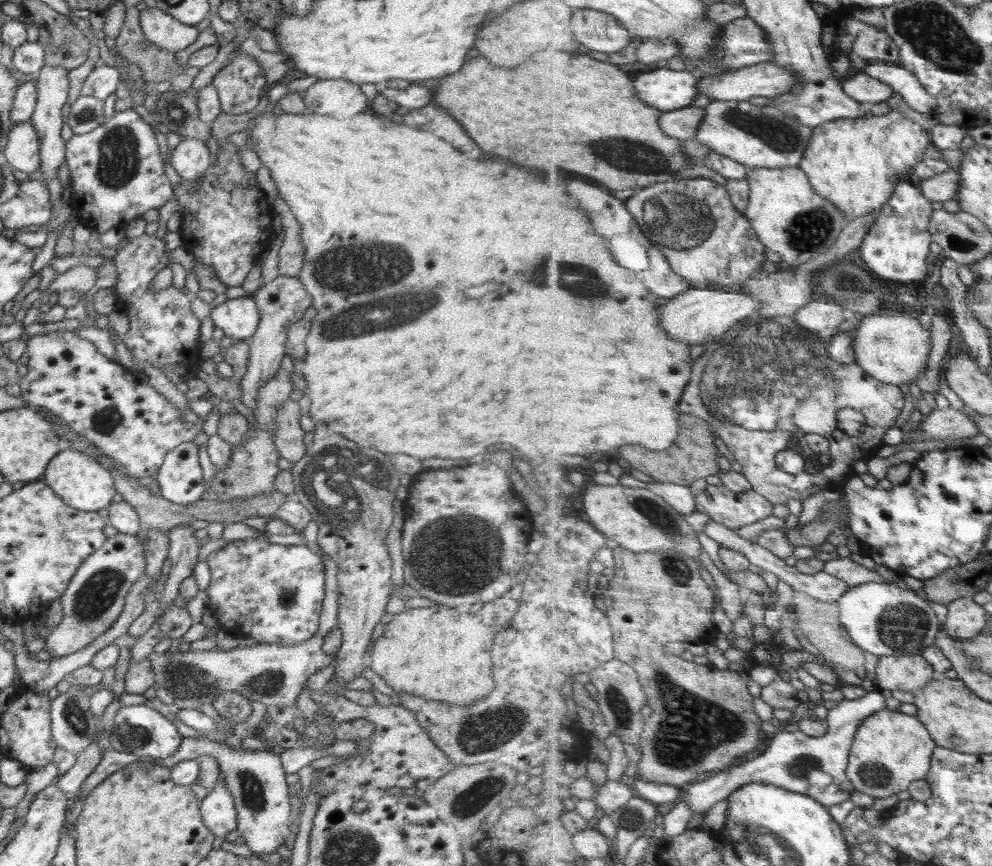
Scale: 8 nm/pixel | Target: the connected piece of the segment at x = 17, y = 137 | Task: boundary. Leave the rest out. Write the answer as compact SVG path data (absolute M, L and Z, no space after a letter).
M32 121L17 122L8 133L3 156L13 169L30 174L41 165L39 150L40 139Z

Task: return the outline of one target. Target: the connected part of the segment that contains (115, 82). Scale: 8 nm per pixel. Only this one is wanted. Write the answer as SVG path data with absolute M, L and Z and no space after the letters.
M104 63L97 65L86 78L80 94L104 101L110 94L121 91L121 76L117 67L111 67Z

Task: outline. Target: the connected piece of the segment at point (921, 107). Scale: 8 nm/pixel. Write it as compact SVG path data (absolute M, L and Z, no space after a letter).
M869 62L865 72L882 82L889 83L896 92L902 93L907 103L918 112L932 113L939 107L938 99L924 88L918 76L902 64Z

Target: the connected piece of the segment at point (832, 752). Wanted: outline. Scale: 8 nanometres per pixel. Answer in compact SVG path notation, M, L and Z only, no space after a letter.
M872 688L864 698L844 699L834 710L828 713L829 733L825 737L813 737L804 731L782 732L772 738L769 747L758 758L744 761L715 777L690 785L685 790L694 815L709 813L718 803L729 799L734 792L744 788L746 783L770 783L786 790L809 795L830 808L851 800L858 791L848 777L851 750L862 723L873 717L878 711L886 709L888 692Z

